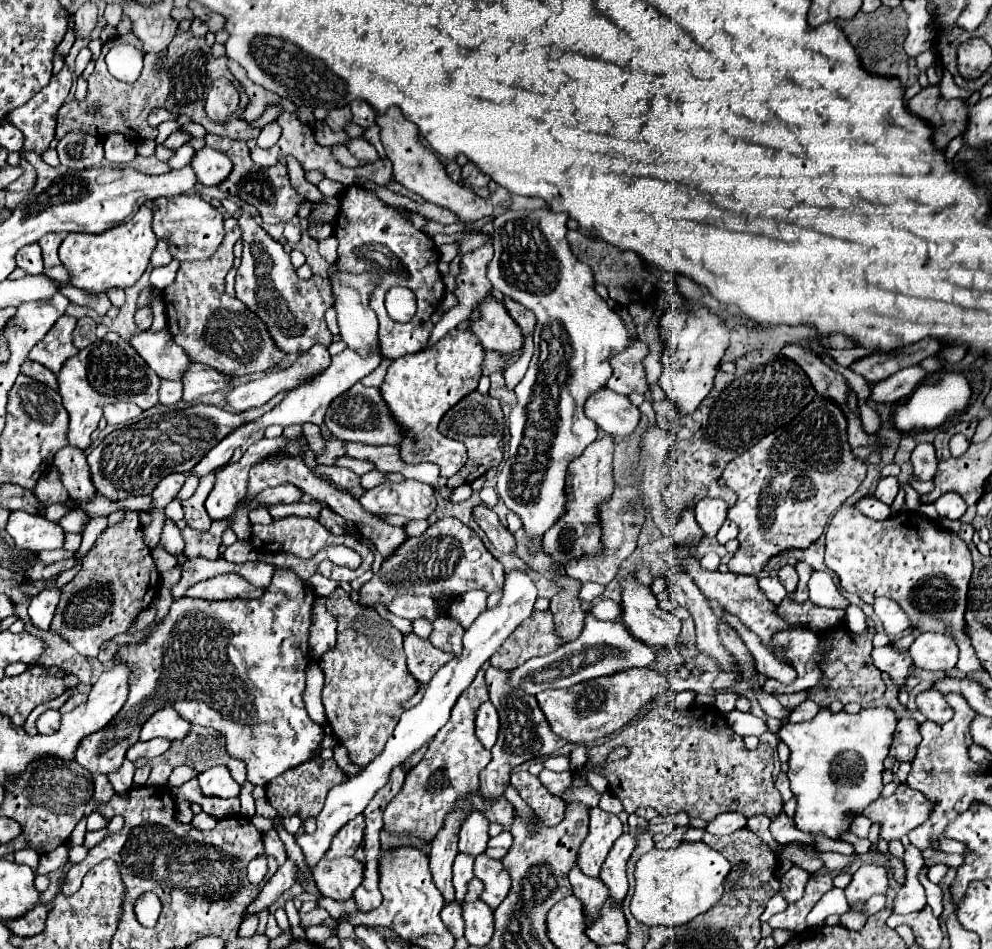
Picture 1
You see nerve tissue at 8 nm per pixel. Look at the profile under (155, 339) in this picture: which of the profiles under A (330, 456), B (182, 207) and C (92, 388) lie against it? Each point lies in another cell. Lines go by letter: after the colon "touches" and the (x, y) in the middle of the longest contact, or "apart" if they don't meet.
A: apart
B: apart
C: touches (143, 359)

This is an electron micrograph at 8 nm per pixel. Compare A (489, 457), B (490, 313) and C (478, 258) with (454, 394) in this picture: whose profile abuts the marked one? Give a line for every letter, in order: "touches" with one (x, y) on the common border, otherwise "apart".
A: touches (454, 438)
B: touches (477, 338)
C: touches (441, 338)

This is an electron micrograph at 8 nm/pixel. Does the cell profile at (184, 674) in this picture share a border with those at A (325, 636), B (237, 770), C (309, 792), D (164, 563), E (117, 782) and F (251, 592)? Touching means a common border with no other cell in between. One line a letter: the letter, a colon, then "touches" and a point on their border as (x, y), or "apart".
A: touches (309, 629)
B: touches (243, 764)
C: touches (290, 768)
D: apart
E: touches (117, 769)
F: touches (225, 599)

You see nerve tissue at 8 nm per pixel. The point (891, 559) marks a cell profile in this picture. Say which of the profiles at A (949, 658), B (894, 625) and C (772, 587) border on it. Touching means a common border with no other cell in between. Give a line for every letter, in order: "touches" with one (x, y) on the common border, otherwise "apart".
A: touches (934, 632)
B: touches (900, 607)
C: apart

